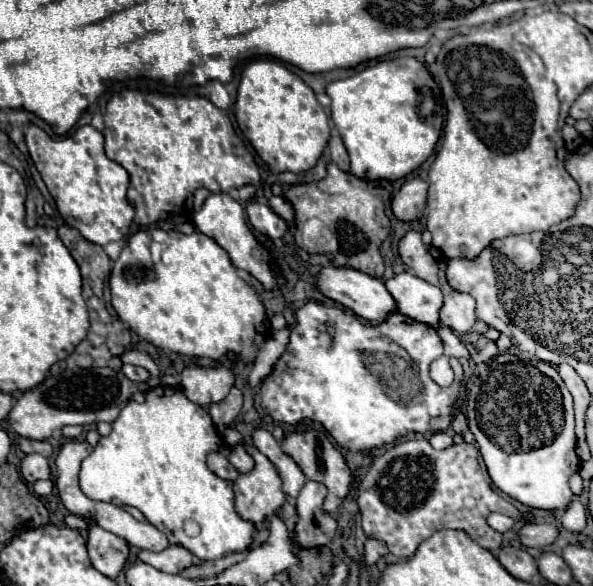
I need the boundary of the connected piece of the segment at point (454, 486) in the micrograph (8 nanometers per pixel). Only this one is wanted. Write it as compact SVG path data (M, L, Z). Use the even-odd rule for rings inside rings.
M425 438L403 440L403 442L395 444L395 446L391 446L389 450L385 450L373 462L371 470L367 472L367 476L358 485L357 490L356 502L359 510L361 510L365 534L369 538L383 540L387 544L387 548L391 550L391 554L397 556L397 558L413 556L421 542L425 542L433 532L445 530L445 528L465 530L483 548L499 550L503 538L501 538L501 534L497 530L493 530L487 524L487 516L491 512L501 512L501 514L507 514L507 516L511 516L515 520L523 520L523 522L533 522L535 520L533 512L519 512L515 508L515 504L511 504L503 496L499 496L491 488L489 480L483 476L483 470L481 470L481 464L479 464L477 446L475 444L467 444L467 442L453 444L453 446L445 448L445 450L435 450L429 444L429 440L425 440Z

